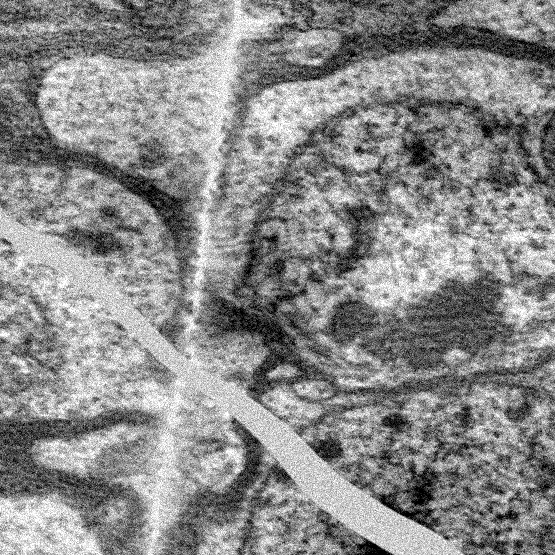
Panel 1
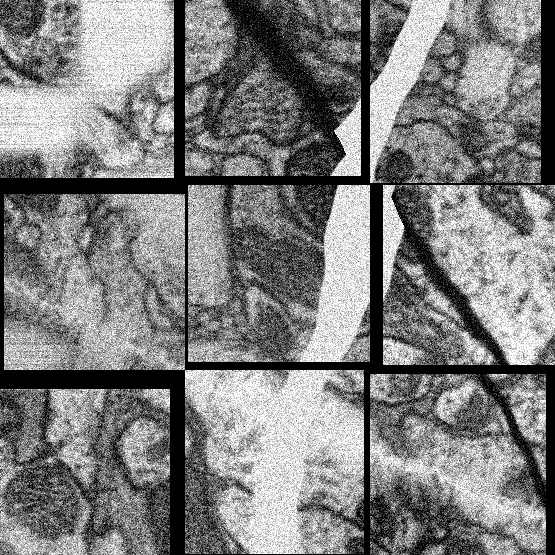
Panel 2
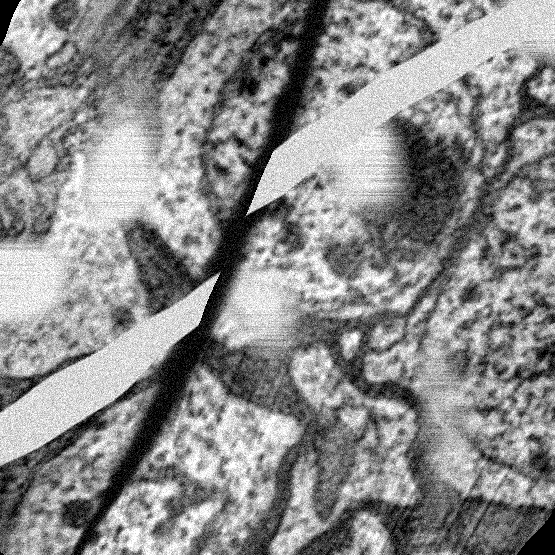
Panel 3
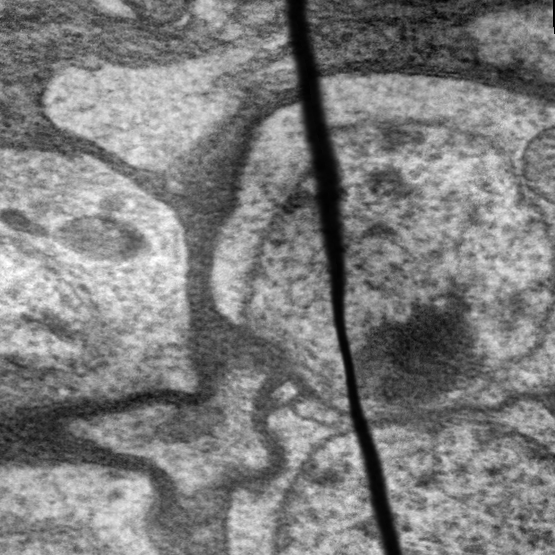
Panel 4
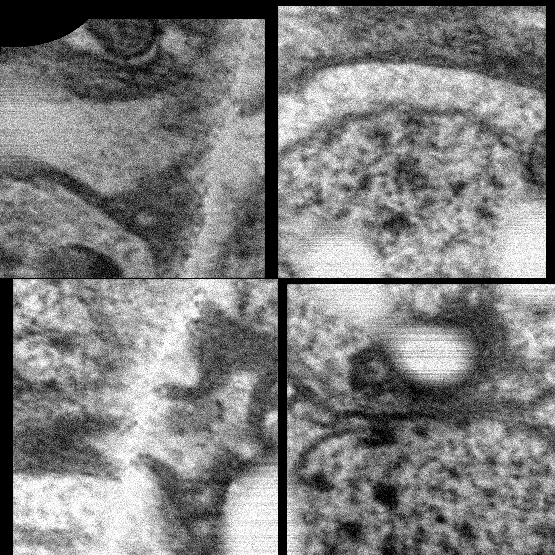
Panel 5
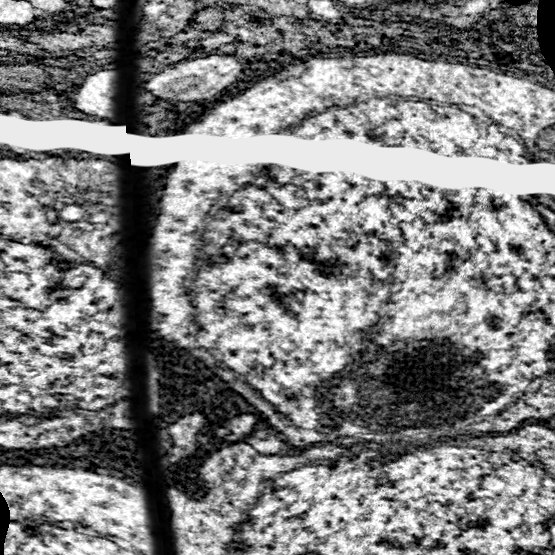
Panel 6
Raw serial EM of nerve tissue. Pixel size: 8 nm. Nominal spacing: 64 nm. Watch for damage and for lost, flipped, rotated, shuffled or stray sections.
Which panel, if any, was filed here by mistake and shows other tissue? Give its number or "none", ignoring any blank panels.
2

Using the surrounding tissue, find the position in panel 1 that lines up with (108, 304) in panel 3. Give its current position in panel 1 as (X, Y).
(154, 141)

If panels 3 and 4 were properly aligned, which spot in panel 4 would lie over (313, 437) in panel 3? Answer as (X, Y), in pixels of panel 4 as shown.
(188, 400)

